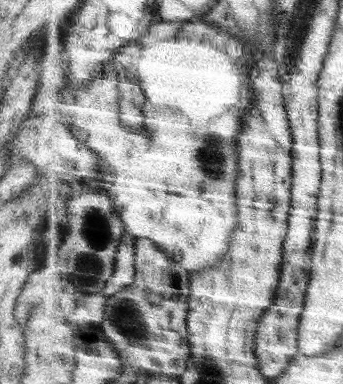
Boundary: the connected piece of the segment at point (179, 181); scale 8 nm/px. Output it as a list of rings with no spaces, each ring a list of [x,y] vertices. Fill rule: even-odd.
[[[205,21],[153,24],[155,26],[150,26],[146,38],[125,46],[112,62],[105,64],[105,78],[95,80],[91,84],[93,88],[79,90],[71,84],[59,97],[50,97],[53,104],[45,108],[44,113],[49,118],[58,118],[79,140],[99,152],[101,176],[97,181],[120,211],[129,233],[138,239],[153,239],[187,270],[211,270],[219,266],[231,250],[233,234],[240,226],[240,203],[237,202],[240,147],[237,138],[243,132],[247,112],[255,104],[251,72],[259,60],[256,40],[246,42],[231,29]],[[121,78],[141,84],[147,95],[147,106],[143,108],[147,122],[138,132],[122,127],[120,119],[115,122],[115,100],[123,100],[119,90]]]

